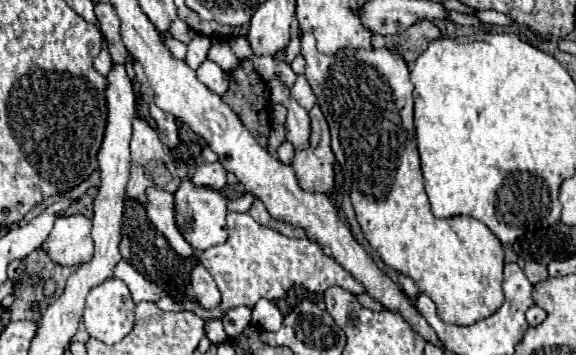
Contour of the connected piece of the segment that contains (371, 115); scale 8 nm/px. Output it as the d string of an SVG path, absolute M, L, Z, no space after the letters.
M311 34L301 36L301 56L305 58L305 78L311 84L317 96L317 104L329 122L331 148L337 162L341 164L345 182L351 188L351 202L357 214L357 222L365 232L371 248L389 268L409 276L419 286L419 290L437 304L437 312L447 324L471 326L495 314L505 300L501 288L505 258L503 246L499 238L475 218L455 216L443 220L431 214L415 142L413 84L409 80L409 68L403 56L385 48L369 52L359 50L359 60L355 50L341 50L341 56L329 56L315 48Z

